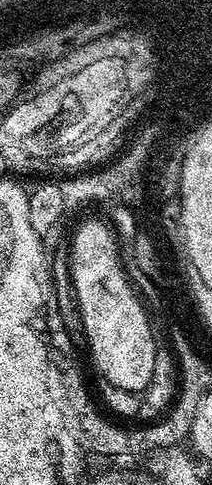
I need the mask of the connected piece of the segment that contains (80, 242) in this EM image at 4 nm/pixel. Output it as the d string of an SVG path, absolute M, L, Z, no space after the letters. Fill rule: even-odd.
M106 220L85 222L69 248L71 284L79 300L85 345L91 348L91 361L98 376L113 383L113 387L142 394L153 379L157 333L143 321L143 313L137 307L141 297L119 262L118 244L116 231Z

